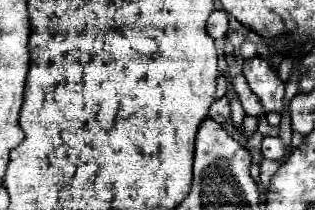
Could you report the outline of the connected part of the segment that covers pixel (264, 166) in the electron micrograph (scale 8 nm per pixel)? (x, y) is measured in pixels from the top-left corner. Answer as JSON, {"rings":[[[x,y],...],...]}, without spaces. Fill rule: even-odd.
{"rings":[[[288,155],[280,161],[268,161],[267,159],[262,159],[260,164],[260,181],[265,191],[268,190],[273,175],[278,171],[287,157]]]}

